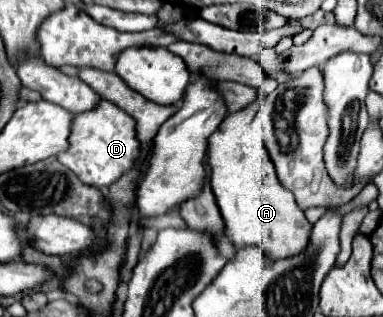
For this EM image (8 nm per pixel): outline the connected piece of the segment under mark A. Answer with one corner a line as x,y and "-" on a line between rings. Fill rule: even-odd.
247,106
237,114
229,114
209,138
207,164
211,168
211,188
229,242
235,248
259,246
271,260
283,260
305,250
311,236
311,224
297,206
293,194
279,182
267,148
251,126
255,112
257,106

